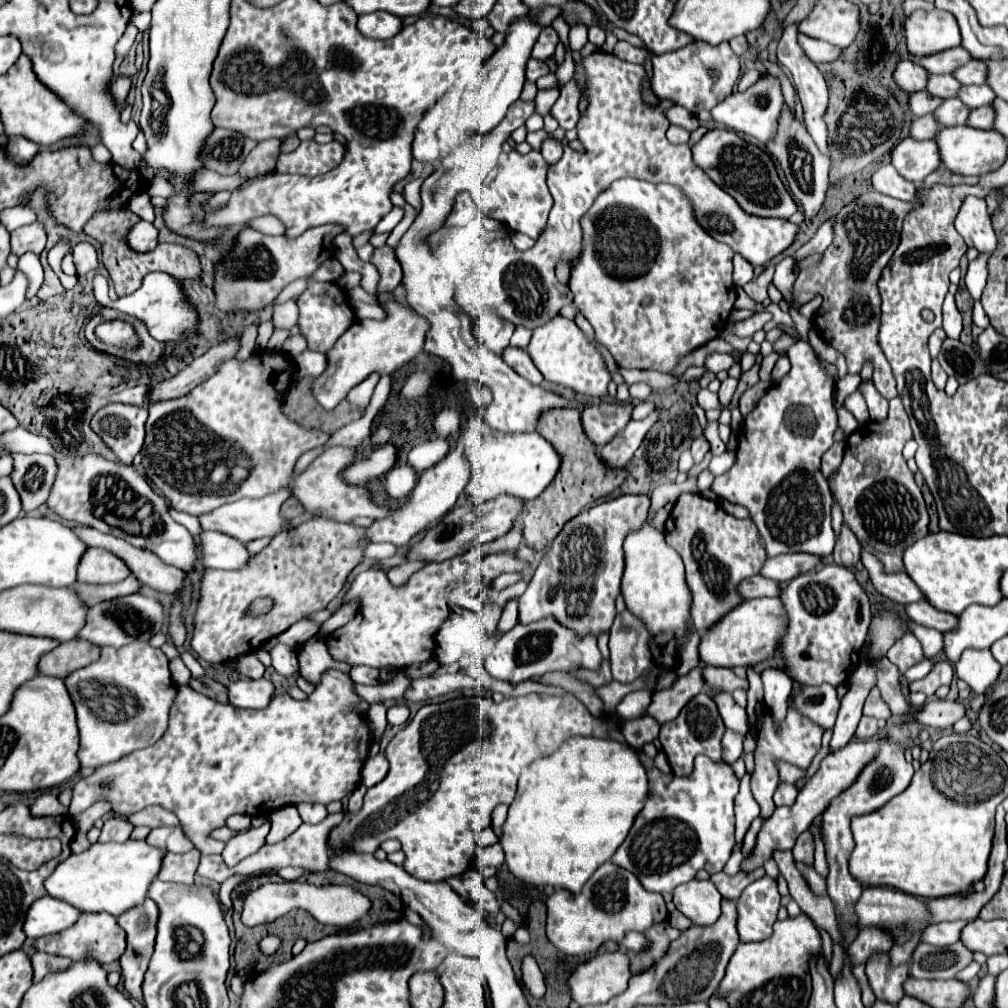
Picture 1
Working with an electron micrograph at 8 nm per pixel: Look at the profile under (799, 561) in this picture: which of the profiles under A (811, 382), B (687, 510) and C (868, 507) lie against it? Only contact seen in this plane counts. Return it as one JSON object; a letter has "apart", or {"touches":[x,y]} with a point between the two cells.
{"A":{"touches":[796,552]},"B":{"touches":[762,566]},"C":"apart"}

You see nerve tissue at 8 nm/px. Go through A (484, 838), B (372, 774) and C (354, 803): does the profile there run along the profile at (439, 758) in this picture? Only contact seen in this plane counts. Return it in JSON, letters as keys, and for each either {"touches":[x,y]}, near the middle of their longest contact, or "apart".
{"A":{"touches":[477,834]},"B":{"touches":[386,773]},"C":{"touches":[361,804]}}

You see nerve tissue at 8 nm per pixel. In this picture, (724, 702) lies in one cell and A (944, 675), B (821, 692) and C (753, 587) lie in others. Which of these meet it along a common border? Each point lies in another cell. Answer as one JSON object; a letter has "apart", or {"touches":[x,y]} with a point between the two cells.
{"A":"apart","B":"apart","C":"apart"}

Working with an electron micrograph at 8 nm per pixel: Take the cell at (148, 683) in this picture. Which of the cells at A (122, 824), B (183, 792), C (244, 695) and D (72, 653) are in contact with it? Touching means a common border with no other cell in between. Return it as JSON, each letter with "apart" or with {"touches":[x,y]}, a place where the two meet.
{"A":"apart","B":{"touches":[152,743]},"C":"apart","D":{"touches":[84,665]}}

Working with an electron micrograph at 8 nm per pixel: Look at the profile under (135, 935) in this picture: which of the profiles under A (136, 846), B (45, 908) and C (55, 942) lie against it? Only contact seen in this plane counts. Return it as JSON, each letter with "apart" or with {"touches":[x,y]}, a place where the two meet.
{"A":{"touches":[132,907]},"B":"apart","C":{"touches":[124,934]}}

